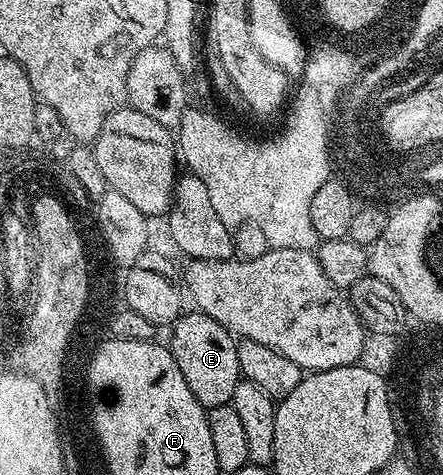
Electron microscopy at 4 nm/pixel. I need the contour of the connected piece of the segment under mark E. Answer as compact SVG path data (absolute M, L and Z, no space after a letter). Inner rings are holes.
M199 311L191 312L177 317L170 329L170 348L178 363L178 371L182 371L186 387L190 387L194 399L198 399L198 403L204 406L205 410L227 405L234 395L234 387L242 380L236 341L233 334L219 325L214 318Z

